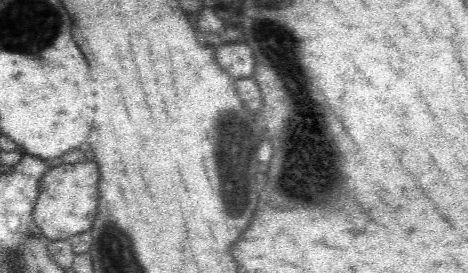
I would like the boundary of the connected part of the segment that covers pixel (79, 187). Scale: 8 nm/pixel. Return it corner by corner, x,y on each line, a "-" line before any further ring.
90,156
78,163
49,168
43,174
32,212
36,230
42,237
67,241
76,234
90,230
97,212
99,175
98,164

